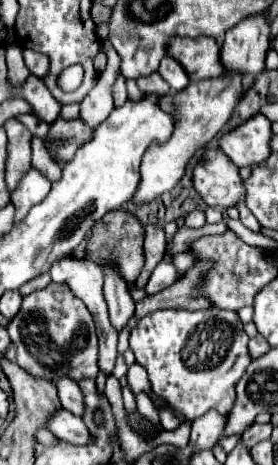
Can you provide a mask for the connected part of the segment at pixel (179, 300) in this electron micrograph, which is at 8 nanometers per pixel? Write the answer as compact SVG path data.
M196 263L172 287L156 293L152 297L148 295L142 301L138 301L134 317L144 317L144 315L158 311L158 309L188 309L188 311L208 309L210 303L204 297L200 297L198 289L196 289L202 273L204 273L204 263Z

